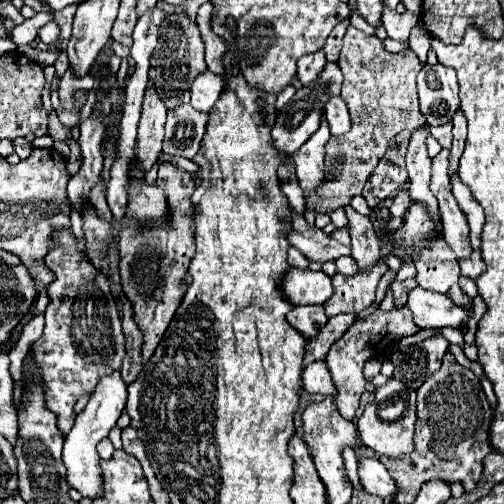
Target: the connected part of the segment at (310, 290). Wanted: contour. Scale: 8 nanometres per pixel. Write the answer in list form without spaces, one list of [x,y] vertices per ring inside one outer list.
[[[293,268],[287,272],[283,280],[283,296],[291,300],[291,304],[325,304],[333,294],[331,278],[321,270],[299,270]]]

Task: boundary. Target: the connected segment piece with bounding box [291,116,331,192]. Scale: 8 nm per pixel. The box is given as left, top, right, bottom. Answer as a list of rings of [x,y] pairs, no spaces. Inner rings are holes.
[[[323,116],[323,124],[315,132],[315,136],[311,136],[311,140],[307,140],[307,144],[303,144],[303,148],[299,148],[299,152],[291,158],[297,166],[299,186],[305,192],[319,188],[319,184],[323,184],[323,180],[325,180],[323,152],[325,152],[325,144],[327,144],[329,136],[331,134],[327,128],[327,120]]]

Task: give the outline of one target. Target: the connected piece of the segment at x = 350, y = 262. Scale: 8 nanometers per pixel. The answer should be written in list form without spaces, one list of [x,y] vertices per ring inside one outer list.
[[[343,256],[343,258],[335,260],[335,264],[337,264],[337,272],[343,274],[343,276],[349,276],[349,274],[357,272],[357,264],[355,264],[355,260],[351,256]]]

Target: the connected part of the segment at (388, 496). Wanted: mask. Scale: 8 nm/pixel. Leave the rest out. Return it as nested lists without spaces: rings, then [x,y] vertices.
[[[359,456],[359,482],[363,484],[363,488],[375,496],[381,496],[383,500],[391,502],[397,488],[395,482],[389,478],[387,468],[377,460],[377,458],[367,458],[367,456]]]

